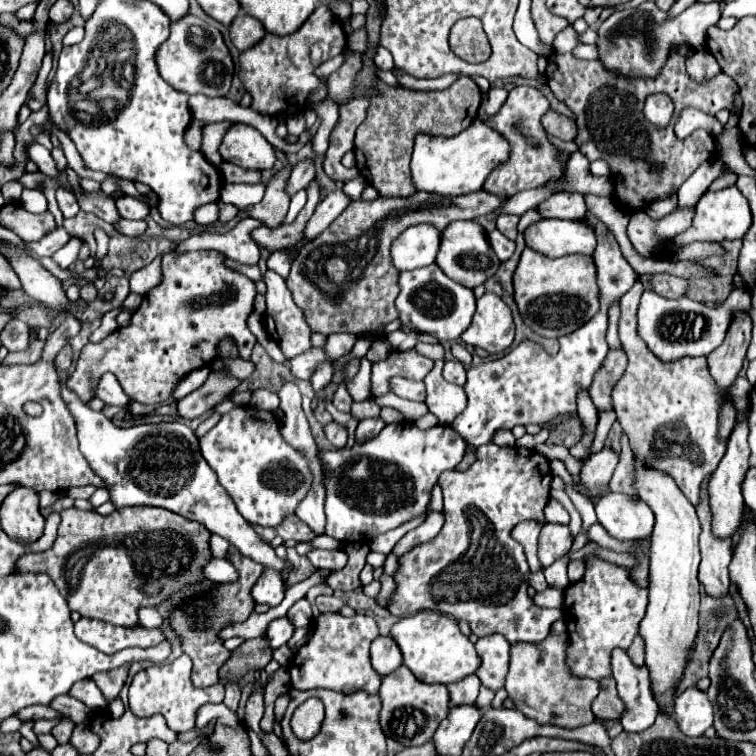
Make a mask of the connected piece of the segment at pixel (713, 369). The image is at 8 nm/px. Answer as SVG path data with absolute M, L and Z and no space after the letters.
M737 314L725 342L707 356L709 372L715 378L715 384L721 392L729 392L729 388L735 384L745 354L747 346L751 340L751 318L747 314Z

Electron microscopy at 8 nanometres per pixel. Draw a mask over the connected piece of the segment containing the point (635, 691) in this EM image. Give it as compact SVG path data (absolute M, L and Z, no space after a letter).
M623 648L613 650L611 670L613 678L617 680L619 696L627 706L627 712L619 720L623 724L623 730L641 732L649 728L659 712L649 682L649 670L645 666L637 666Z

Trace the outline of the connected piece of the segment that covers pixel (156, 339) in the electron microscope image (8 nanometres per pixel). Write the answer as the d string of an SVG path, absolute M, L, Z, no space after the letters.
M171 250L161 260L163 280L143 296L141 306L133 312L133 318L129 326L119 328L111 332L103 342L99 344L87 344L81 350L79 364L71 378L67 380L67 388L73 390L81 402L89 402L95 392L101 376L105 372L115 374L125 394L129 394L131 400L141 404L155 404L155 402L167 402L171 398L171 390L177 386L177 382L189 374L195 368L201 368L209 364L215 356L215 344L223 336L233 336L241 358L249 360L253 346L257 344L257 338L247 328L247 318L253 312L253 298L255 298L255 282L247 276L231 270L225 266L225 254L219 250L201 250L201 252L183 252L177 254L177 250Z

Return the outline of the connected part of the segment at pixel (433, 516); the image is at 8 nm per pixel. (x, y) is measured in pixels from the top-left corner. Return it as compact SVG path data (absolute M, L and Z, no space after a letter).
M429 512L429 516L425 518L425 522L421 526L417 526L415 530L407 532L393 548L393 554L395 556L403 556L407 554L409 550L413 550L415 546L419 544L425 544L425 542L431 542L439 532L441 532L441 526L443 526L443 514L441 512Z

